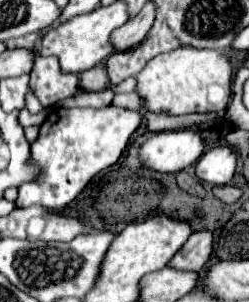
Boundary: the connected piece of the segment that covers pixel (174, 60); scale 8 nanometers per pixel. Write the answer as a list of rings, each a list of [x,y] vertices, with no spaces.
[[[179,47],[175,51],[151,59],[147,67],[135,77],[137,79],[135,89],[143,99],[145,111],[165,115],[223,111],[231,95],[231,75],[233,69],[223,53],[211,49]]]

